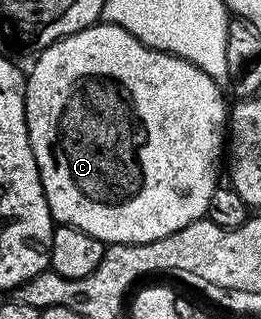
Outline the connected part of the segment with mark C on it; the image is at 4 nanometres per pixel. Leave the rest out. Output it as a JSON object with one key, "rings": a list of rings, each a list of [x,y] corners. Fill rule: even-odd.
{"rings":[[[107,23],[91,25],[89,29],[47,45],[33,61],[36,62],[33,63],[32,70],[27,70],[24,86],[26,127],[53,222],[78,227],[86,231],[86,235],[94,235],[94,239],[108,245],[141,245],[154,239],[162,239],[166,235],[174,235],[174,231],[182,231],[182,227],[201,220],[207,214],[210,195],[214,195],[218,184],[216,168],[219,165],[221,168],[222,165],[222,154],[226,149],[226,126],[230,116],[229,106],[224,106],[224,97],[220,94],[221,86],[214,78],[206,75],[206,71],[202,71],[194,63],[175,57],[173,53],[151,49],[146,43],[130,35],[130,31]]]}

